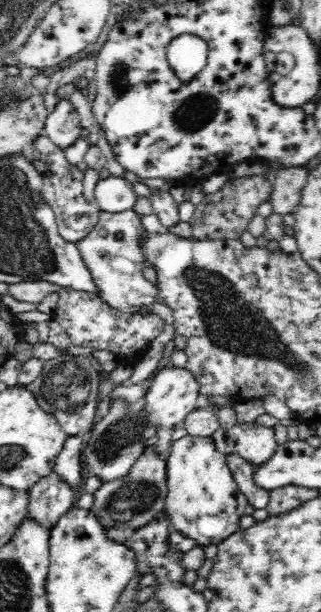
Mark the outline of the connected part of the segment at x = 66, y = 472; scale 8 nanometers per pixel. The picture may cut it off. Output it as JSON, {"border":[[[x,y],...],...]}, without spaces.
{"border":[[[68,436],[63,450],[57,455],[54,471],[57,477],[67,483],[73,492],[81,492],[84,486],[82,450],[85,445],[86,438],[81,436]]]}

